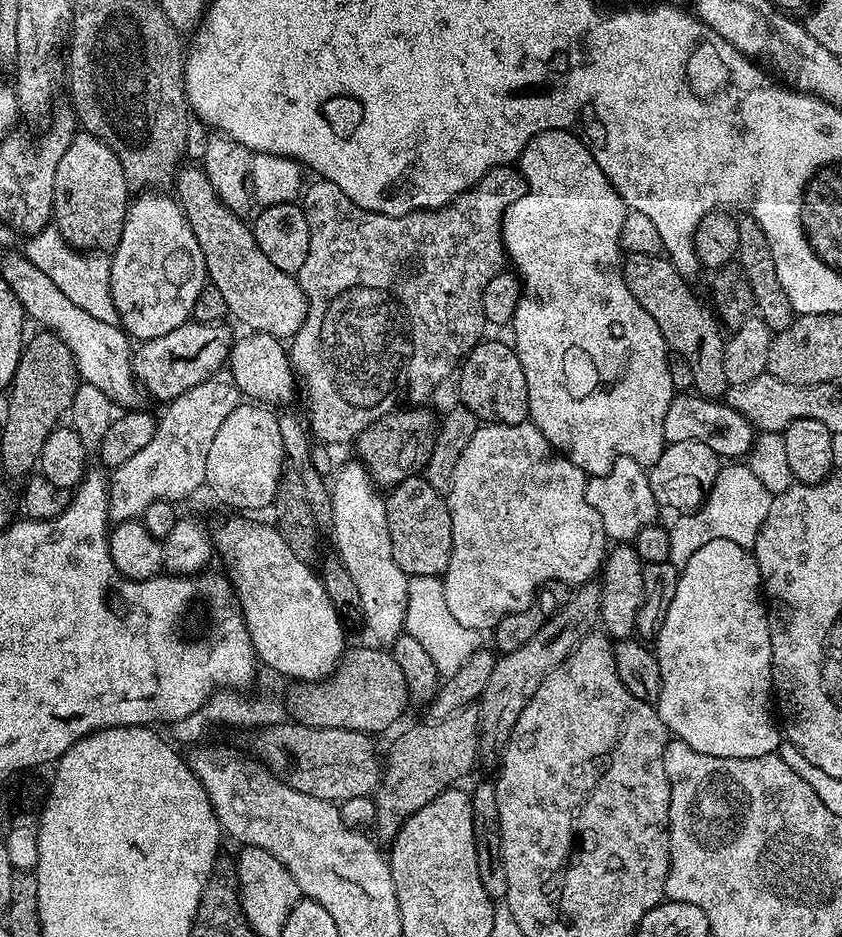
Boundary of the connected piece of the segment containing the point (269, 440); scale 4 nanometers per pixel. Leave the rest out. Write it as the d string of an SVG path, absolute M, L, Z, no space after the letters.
M241 402L230 412L226 422L218 426L218 434L214 434L214 442L210 442L210 454L206 454L206 478L204 479L207 491L212 491L228 510L239 510L244 514L256 514L259 508L266 509L273 503L275 491L278 490L280 477L286 469L286 457L279 433L279 422L273 409L261 406L256 402Z

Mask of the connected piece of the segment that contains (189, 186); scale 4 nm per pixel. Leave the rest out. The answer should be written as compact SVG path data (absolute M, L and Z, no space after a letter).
M185 163L176 169L174 177L175 199L178 201L180 209L184 211L184 217L188 220L188 225L194 230L194 238L198 238L198 246L204 255L204 270L211 287L217 288L222 294L222 299L226 301L228 316L236 319L238 323L245 324L249 333L261 332L276 336L281 341L287 341L296 335L306 318L308 303L306 294L300 288L299 279L293 273L286 270L278 270L258 250L258 242L254 238L251 227L247 223L243 224L241 217L237 213L231 212L228 207L218 198L214 186L210 186L210 178L206 178L203 167Z

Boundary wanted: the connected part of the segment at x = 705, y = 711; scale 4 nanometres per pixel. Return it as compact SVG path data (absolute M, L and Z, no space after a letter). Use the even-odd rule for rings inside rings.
M714 538L714 542L706 542L702 550L694 550L686 566L679 569L679 573L678 590L674 590L674 602L670 602L670 610L666 610L666 618L662 622L660 635L654 641L658 670L662 670L662 690L654 705L656 713L660 715L662 722L675 739L686 742L686 746L690 746L690 750L698 750L698 754L710 754L718 758L758 758L773 755L782 743L782 728L778 723L777 713L774 711L768 609L762 595L760 571L755 555L749 549L738 546L738 542L730 542L730 538Z

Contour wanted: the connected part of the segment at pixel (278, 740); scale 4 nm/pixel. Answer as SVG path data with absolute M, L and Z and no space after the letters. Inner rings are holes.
M284 722L275 727L261 727L256 740L256 748L260 751L259 759L263 761L269 772L279 776L294 790L302 790L302 794L310 794L314 798L322 798L333 802L345 800L363 800L371 797L380 787L382 779L382 756L376 753L376 744L366 732L342 730L341 728L311 728L305 724Z

